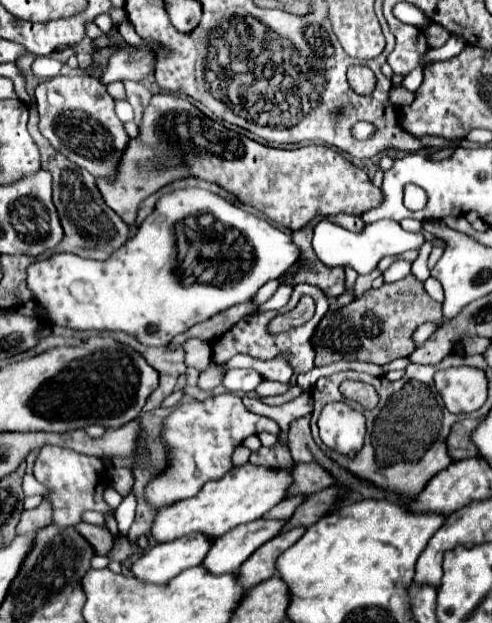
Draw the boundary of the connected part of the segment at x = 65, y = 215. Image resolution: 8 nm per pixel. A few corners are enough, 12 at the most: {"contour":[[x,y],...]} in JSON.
{"contour":[[29,134],[53,176],[65,240],[55,252],[107,260],[131,228],[105,204],[95,178]]}

